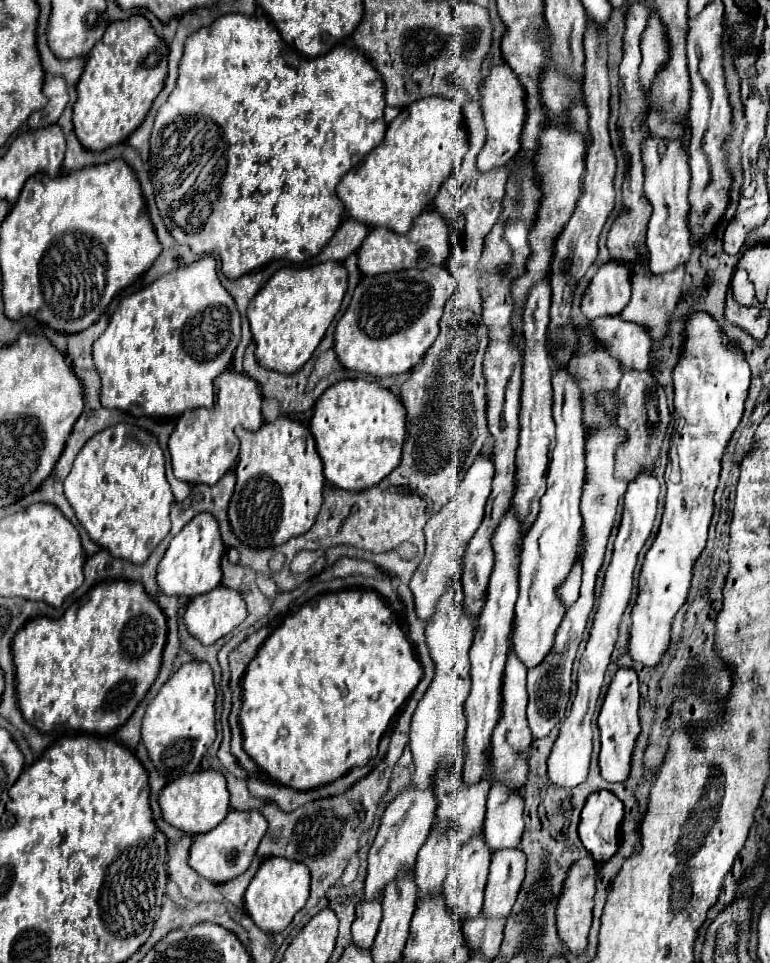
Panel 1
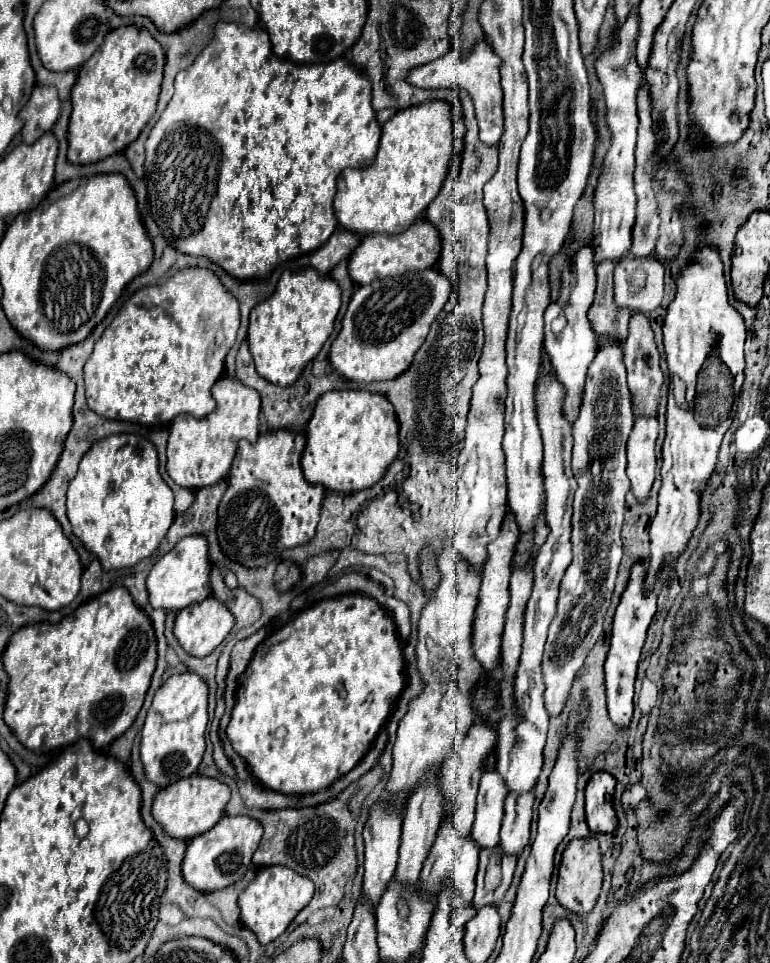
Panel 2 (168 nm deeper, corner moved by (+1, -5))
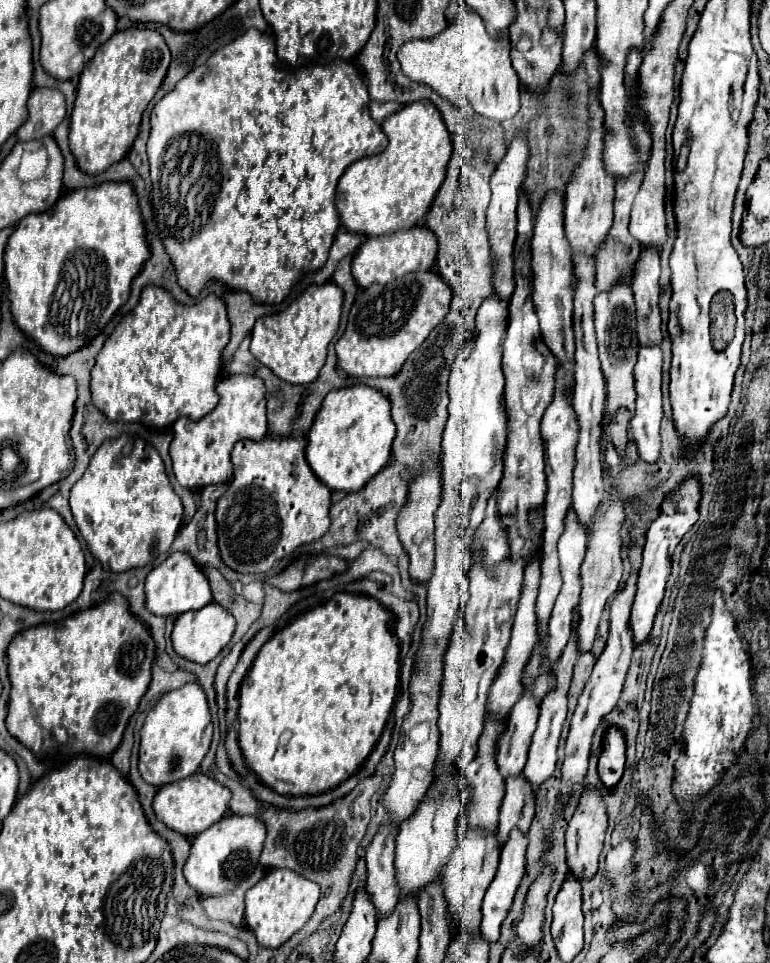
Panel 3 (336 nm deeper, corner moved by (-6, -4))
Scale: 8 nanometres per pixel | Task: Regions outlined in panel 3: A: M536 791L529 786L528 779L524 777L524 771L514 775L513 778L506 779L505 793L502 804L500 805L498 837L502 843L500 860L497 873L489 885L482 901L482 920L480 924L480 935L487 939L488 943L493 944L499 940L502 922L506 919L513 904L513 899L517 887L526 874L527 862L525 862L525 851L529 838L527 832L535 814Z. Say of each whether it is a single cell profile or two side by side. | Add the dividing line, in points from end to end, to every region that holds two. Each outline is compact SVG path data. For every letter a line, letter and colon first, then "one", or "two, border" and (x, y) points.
A: two, border (526, 833), (516, 826), (503, 843)

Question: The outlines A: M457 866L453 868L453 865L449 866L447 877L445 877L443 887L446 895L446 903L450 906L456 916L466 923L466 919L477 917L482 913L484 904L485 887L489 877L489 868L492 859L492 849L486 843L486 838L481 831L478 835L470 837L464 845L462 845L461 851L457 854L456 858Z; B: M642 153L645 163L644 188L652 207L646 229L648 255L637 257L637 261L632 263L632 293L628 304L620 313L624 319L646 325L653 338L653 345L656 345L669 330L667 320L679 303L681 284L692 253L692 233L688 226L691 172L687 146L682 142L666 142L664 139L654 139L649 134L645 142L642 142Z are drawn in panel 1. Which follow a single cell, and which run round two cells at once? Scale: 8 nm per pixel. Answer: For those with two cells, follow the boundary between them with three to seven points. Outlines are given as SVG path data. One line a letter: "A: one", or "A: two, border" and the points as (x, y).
A: one
B: two, border (647, 257), (649, 269), (654, 273), (670, 271), (678, 264), (686, 266)

